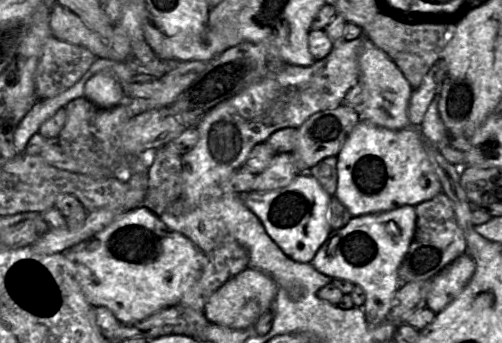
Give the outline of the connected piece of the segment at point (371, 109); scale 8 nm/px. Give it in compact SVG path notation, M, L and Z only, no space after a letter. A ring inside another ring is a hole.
M371 41L365 43L365 47L358 58L360 83L363 88L363 107L360 111L360 120L391 130L399 130L410 127L408 119L408 104L413 88L406 80L400 69L381 49Z

